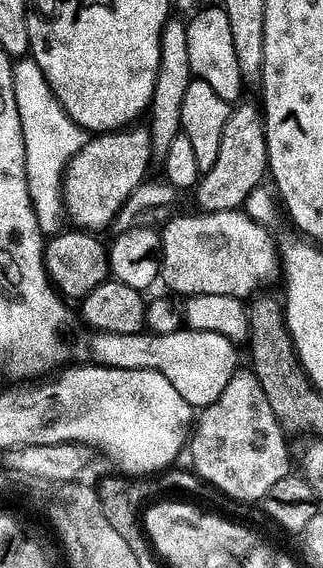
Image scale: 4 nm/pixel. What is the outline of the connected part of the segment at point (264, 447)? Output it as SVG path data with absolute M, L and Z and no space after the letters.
M249 368L238 369L237 373L233 375L232 380L227 384L227 388L223 388L223 392L217 400L212 402L210 406L204 407L200 411L201 419L197 422L197 427L193 430L193 439L189 442L189 458L193 461L191 464L191 470L206 486L217 491L218 494L224 494L226 499L234 502L243 502L246 504L260 504L265 501L274 493L273 490L277 485L284 483L290 476L285 472L285 460L291 456L288 445L282 445L281 442L286 438L281 424L278 422L278 418L275 412L272 411L271 403L267 400L267 395L263 392L263 384L256 378L254 371Z

